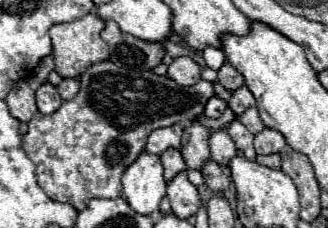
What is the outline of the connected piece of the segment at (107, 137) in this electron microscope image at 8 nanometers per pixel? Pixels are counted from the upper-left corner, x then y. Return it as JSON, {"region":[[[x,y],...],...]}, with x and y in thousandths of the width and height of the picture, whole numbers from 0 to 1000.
{"region":[[[345,272],[284,281],[247,333],[241,412],[192,447],[186,474],[149,509],[113,500],[88,535],[88,579],[70,596],[70,658],[88,702],[113,728],[113,798],[137,851],[180,886],[210,886],[235,921],[253,921],[284,868],[363,868],[369,860],[369,772],[436,667],[448,596],[521,544],[582,535],[613,509],[631,439],[649,421],[649,368],[607,351],[601,368],[564,386],[534,368],[509,333],[479,333],[460,307],[387,307]]]}

